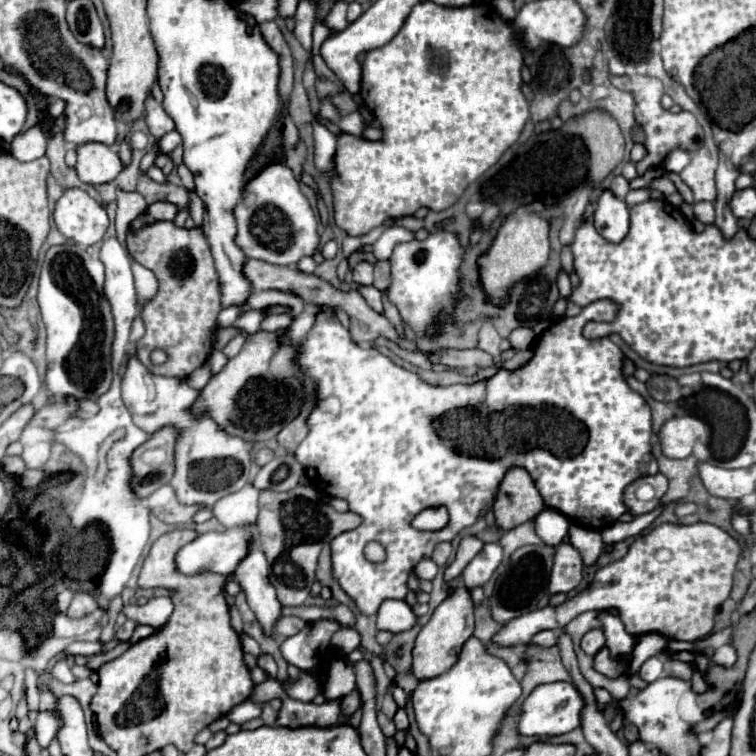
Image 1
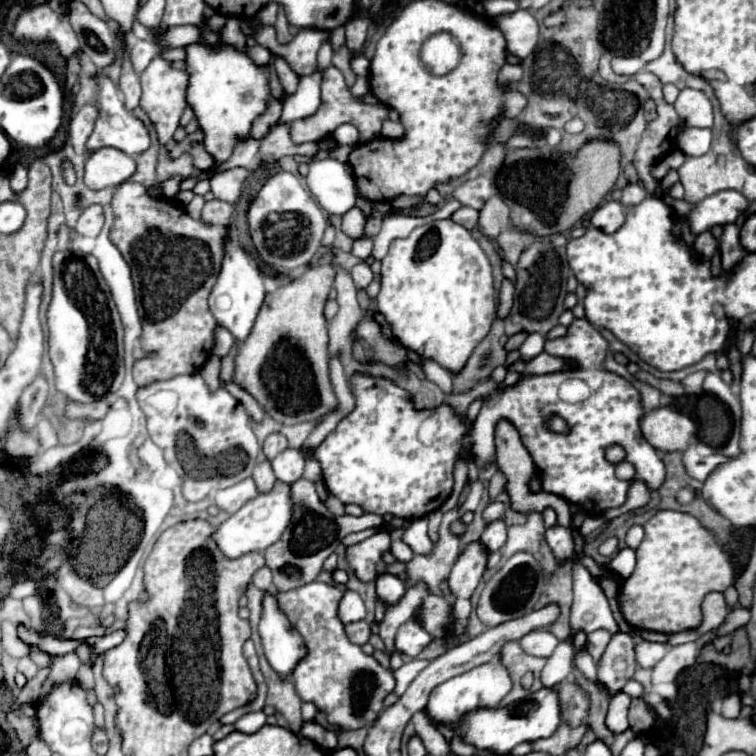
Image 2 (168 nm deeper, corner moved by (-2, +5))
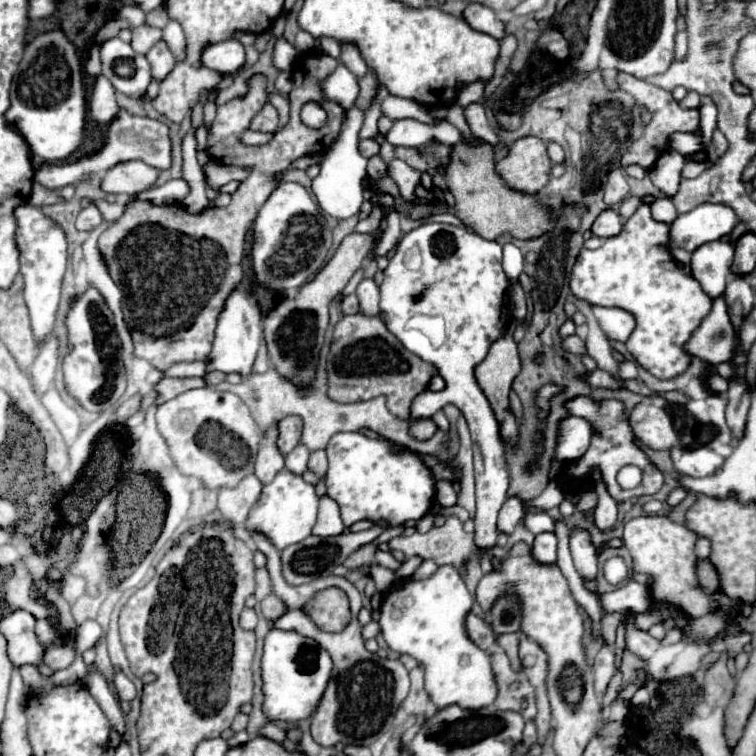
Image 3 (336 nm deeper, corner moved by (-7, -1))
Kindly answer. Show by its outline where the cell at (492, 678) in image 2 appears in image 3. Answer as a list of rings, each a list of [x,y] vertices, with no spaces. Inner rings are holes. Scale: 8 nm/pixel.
[[[443,566],[427,580],[405,580],[383,594],[381,632],[387,646],[397,654],[419,656],[425,668],[425,690],[437,710],[459,704],[467,710],[491,706],[497,698],[497,680],[491,658],[465,634],[465,616],[473,598],[465,582],[451,566]]]

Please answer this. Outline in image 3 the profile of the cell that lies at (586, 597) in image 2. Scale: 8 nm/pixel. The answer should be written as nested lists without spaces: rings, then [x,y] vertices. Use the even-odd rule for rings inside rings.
[[[575,530],[571,534],[571,556],[575,562],[575,568],[585,584],[585,588],[593,594],[597,594],[599,590],[599,582],[597,582],[597,550],[589,540],[589,534],[585,530]]]

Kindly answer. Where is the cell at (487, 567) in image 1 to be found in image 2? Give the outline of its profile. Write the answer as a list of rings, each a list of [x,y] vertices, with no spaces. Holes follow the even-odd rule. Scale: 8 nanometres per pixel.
[[[498,518],[498,520],[494,520],[494,522],[490,522],[486,526],[486,530],[482,532],[482,538],[480,540],[482,540],[482,544],[490,552],[500,550],[504,546],[504,542],[506,542],[506,530],[508,530],[508,526],[506,526],[504,518]]]

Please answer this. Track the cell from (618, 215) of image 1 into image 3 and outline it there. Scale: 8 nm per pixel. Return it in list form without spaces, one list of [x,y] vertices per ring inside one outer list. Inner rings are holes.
[[[609,208],[599,214],[595,224],[591,226],[591,232],[601,238],[611,238],[611,236],[619,236],[621,228],[623,228],[623,218],[615,210]]]

